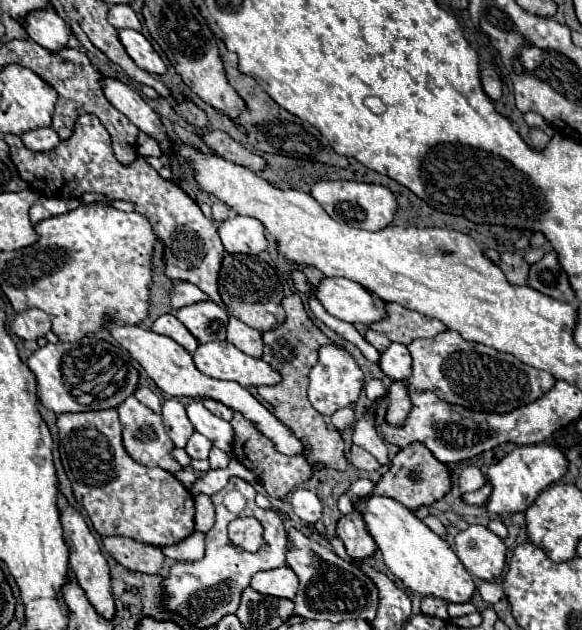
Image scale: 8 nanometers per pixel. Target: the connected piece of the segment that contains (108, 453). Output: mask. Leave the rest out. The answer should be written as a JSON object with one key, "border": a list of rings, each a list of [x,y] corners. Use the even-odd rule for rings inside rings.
{"border":[[[116,408],[58,414],[62,466],[74,490],[76,502],[88,512],[92,526],[100,536],[128,536],[152,546],[172,546],[194,532],[194,496],[162,468],[150,468],[134,462],[122,446],[122,426]]]}

